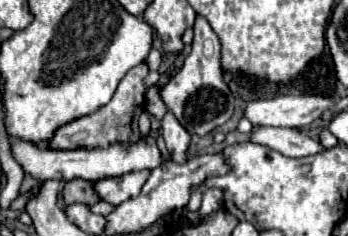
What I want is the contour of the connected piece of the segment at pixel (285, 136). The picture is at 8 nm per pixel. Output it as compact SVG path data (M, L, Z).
M261 126L252 133L250 141L255 144L268 146L278 150L284 156L300 158L300 156L312 156L316 152L324 152L324 146L310 136L302 134L296 128L283 128L274 126Z

